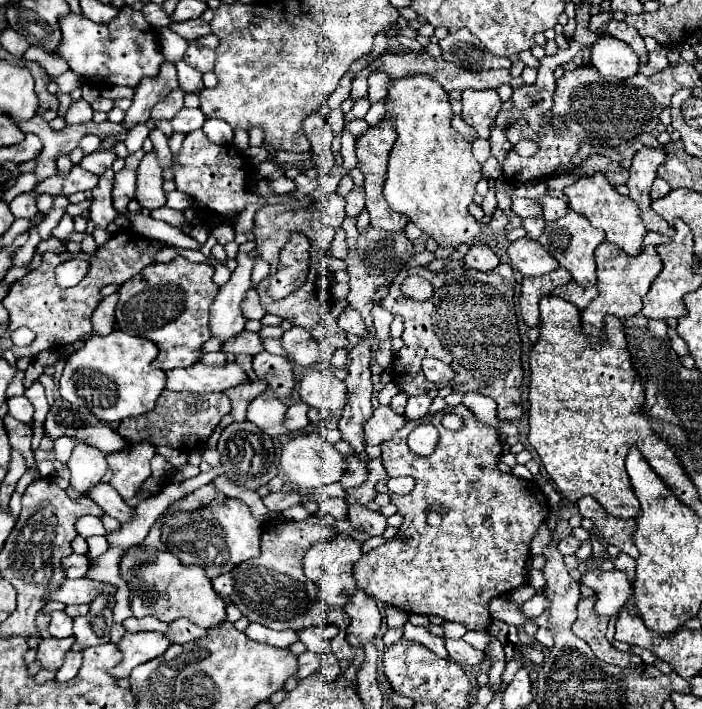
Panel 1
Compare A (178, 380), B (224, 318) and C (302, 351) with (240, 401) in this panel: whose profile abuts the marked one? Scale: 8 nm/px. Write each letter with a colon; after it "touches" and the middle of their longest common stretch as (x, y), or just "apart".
A: touches (237, 385)
B: apart
C: apart

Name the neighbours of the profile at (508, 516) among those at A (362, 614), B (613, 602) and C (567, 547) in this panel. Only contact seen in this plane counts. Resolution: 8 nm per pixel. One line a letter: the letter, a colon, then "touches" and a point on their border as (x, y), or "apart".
A: touches (369, 595)
B: apart
C: apart

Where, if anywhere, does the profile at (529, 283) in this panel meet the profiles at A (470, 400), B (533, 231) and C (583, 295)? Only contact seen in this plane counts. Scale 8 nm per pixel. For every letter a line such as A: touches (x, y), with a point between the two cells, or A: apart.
A: apart
B: apart
C: touches (561, 285)

